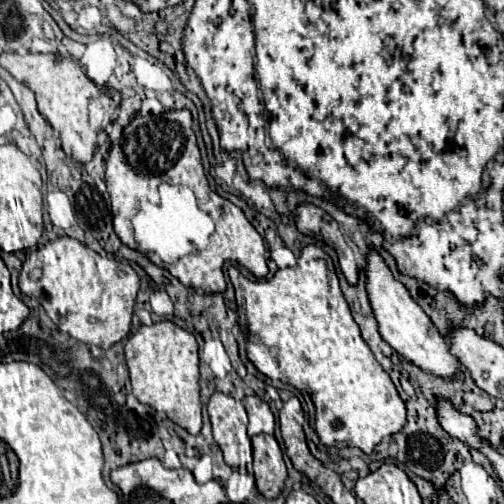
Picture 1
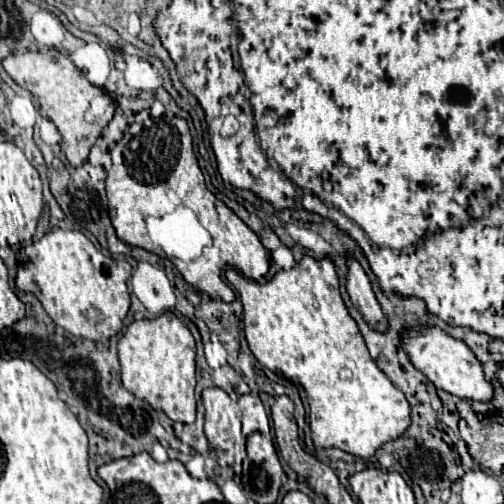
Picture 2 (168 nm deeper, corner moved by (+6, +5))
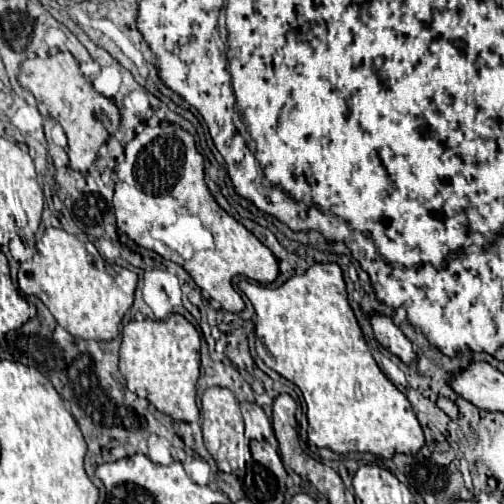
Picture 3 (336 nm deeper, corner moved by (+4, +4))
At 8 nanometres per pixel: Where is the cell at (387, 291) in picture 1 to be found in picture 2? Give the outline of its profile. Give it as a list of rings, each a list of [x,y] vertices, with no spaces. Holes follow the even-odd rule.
[[[427,327],[427,329],[407,329],[403,335],[403,347],[411,359],[411,363],[427,375],[427,379],[437,387],[443,389],[455,397],[461,399],[471,399],[471,401],[481,401],[489,403],[495,397],[493,383],[485,377],[483,363],[473,355],[473,351],[463,343],[447,335],[445,331],[437,327]]]

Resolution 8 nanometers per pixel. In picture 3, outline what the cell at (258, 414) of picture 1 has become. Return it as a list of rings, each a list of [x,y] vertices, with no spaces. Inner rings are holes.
[[[243,402],[241,404],[241,414],[245,424],[245,436],[251,440],[269,440],[275,444],[275,434],[273,426],[267,414],[263,412],[261,406],[255,402]]]

